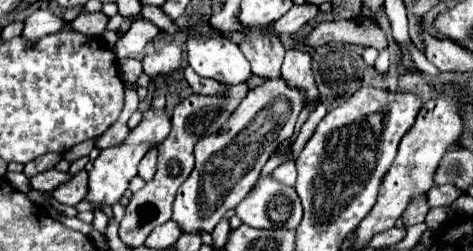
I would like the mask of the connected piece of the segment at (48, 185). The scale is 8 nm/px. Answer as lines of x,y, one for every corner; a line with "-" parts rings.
50,169
50,171
42,171
42,173
34,175
34,177
30,179
30,183
32,183
32,189
36,189
36,191
52,193
58,185
62,185
62,183
66,183
66,181
70,181
70,179
72,179
70,173
62,173
62,171
58,171
58,169

